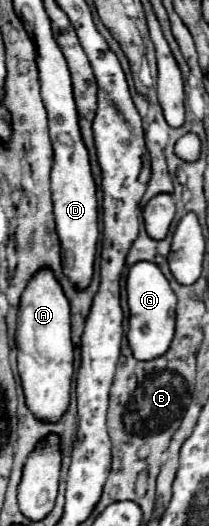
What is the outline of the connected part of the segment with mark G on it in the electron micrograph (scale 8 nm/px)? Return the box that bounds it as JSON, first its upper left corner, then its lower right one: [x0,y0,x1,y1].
[127,264,177,360]

